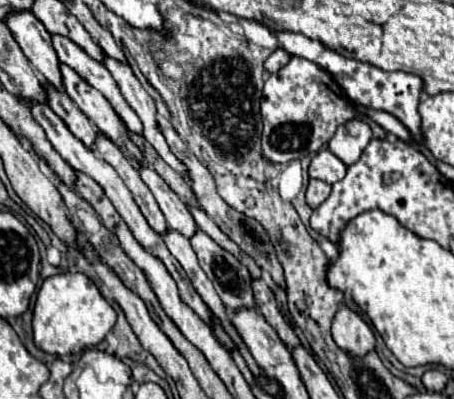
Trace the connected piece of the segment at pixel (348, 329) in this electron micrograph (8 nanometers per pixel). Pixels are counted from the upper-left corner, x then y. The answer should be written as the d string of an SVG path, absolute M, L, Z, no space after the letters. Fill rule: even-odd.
M341 308L333 320L333 340L349 356L363 358L375 348L375 336L367 322L353 310Z

